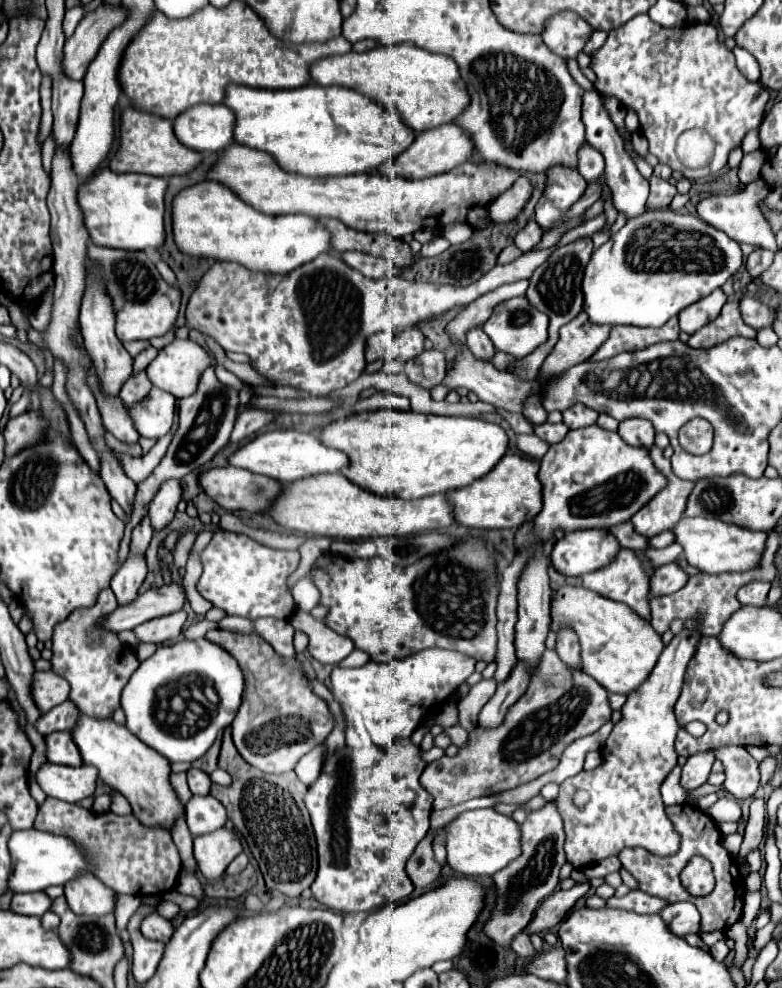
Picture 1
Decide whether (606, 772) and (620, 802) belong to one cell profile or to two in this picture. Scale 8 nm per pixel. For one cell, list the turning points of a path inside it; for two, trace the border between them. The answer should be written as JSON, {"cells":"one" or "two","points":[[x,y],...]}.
{"cells":"one","points":[[606,792]]}

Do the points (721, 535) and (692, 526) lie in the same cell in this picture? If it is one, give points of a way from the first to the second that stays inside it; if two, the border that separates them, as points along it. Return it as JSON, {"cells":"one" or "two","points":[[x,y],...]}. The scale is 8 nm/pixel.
{"cells":"one","points":[[706,527]]}

